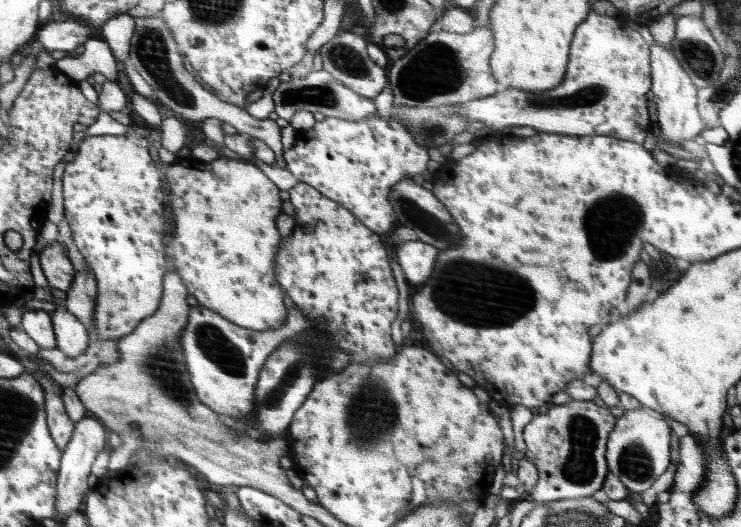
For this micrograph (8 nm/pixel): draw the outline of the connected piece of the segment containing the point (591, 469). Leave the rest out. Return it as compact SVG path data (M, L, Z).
M573 400L535 412L532 421L523 429L527 448L524 455L536 465L539 472L536 486L528 492L527 498L547 503L548 500L593 496L607 481L609 468L606 468L604 452L607 452L606 442L614 432L617 421L618 417L595 400Z

